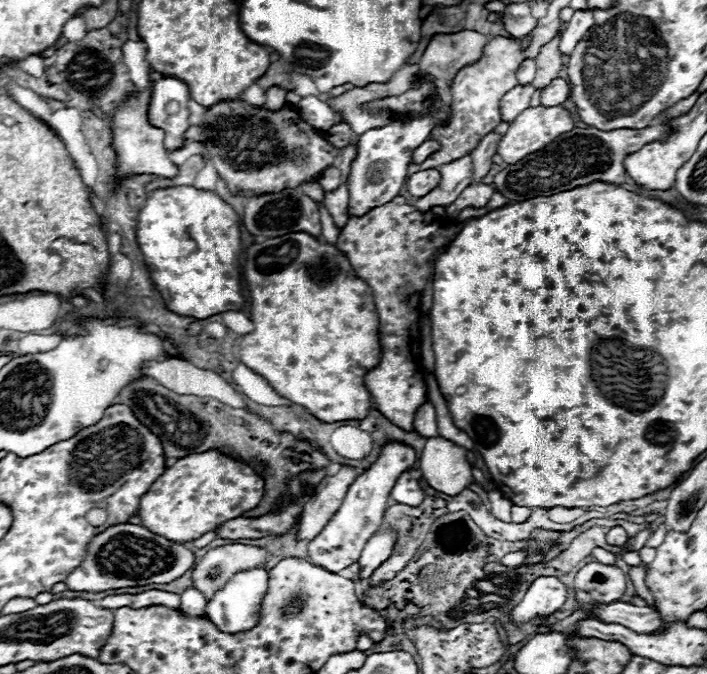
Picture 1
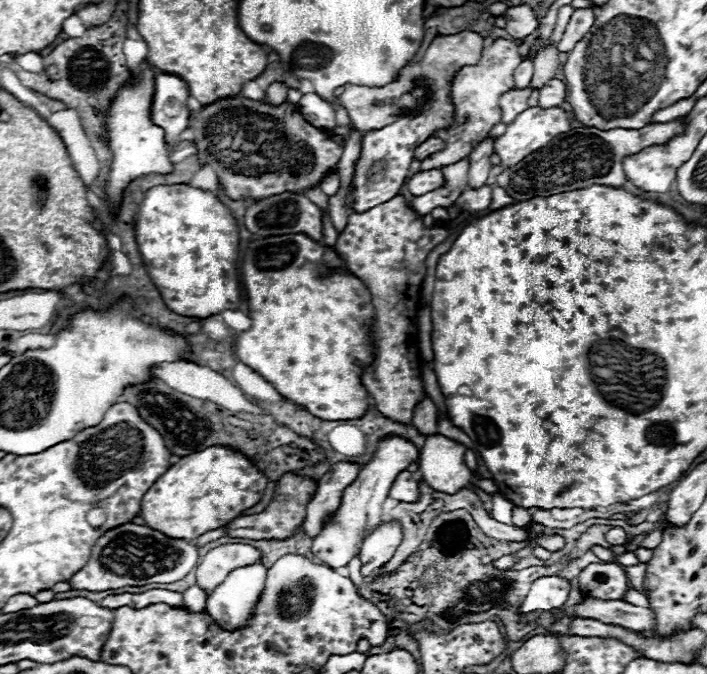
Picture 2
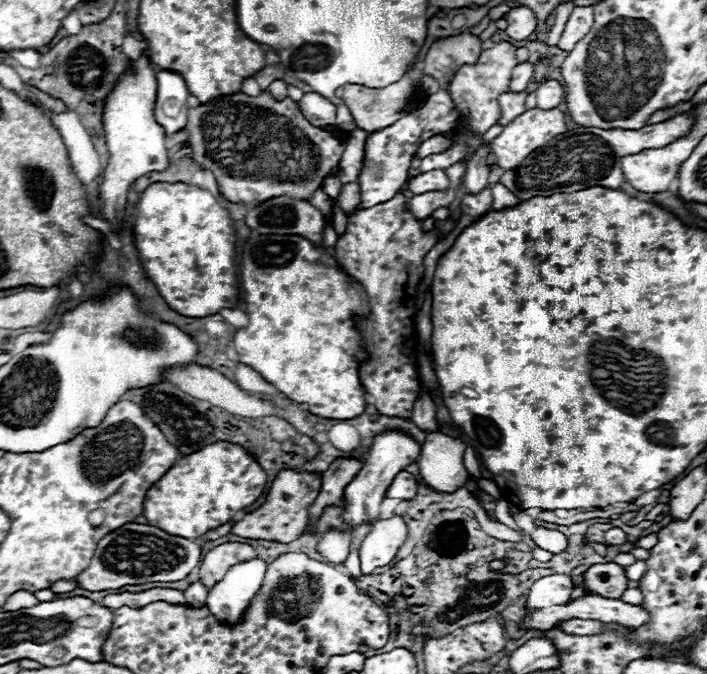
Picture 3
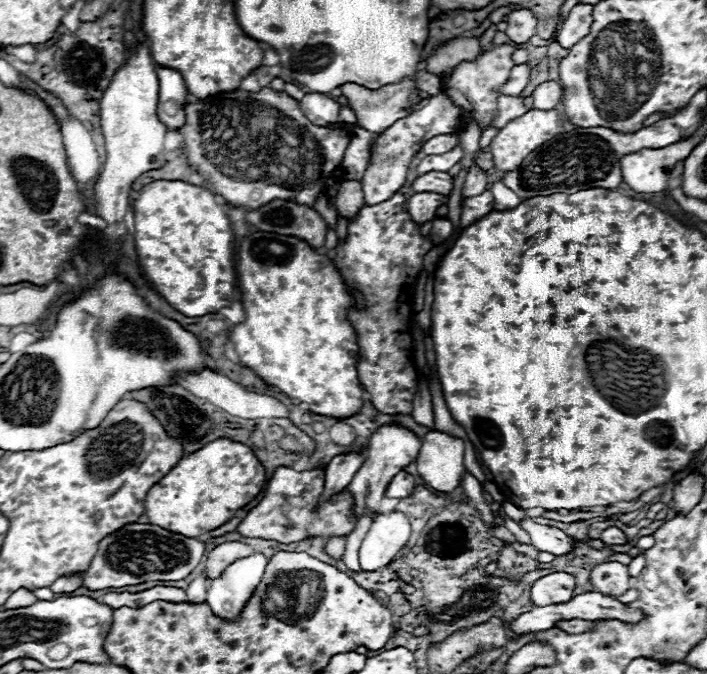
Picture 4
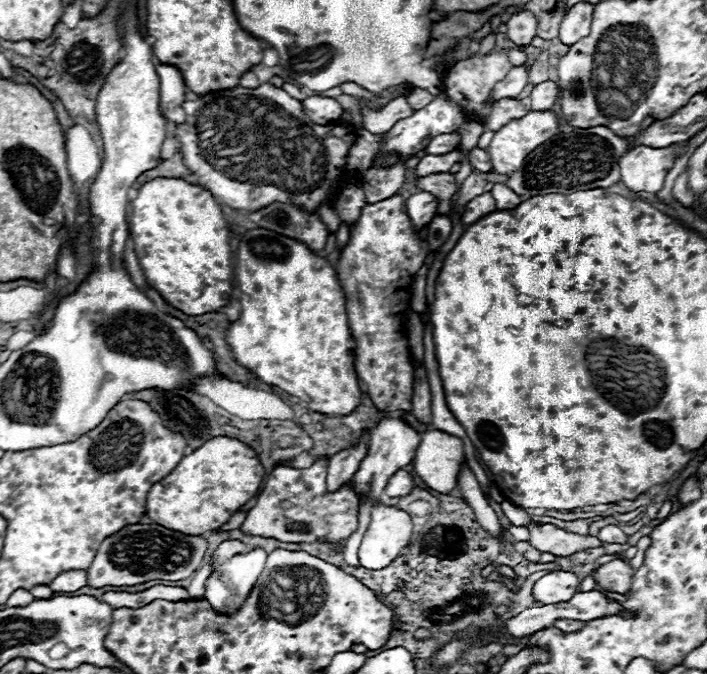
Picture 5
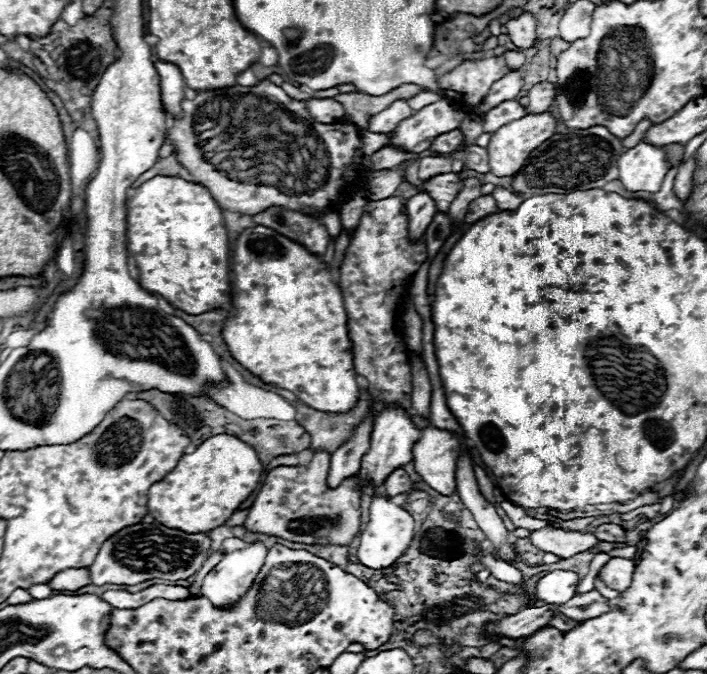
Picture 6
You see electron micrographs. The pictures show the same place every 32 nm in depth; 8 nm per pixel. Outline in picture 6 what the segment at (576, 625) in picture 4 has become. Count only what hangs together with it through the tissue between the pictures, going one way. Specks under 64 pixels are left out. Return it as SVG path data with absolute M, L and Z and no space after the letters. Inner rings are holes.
M558 614L558 616L554 616L554 618L550 620L550 624L548 624L548 626L552 626L552 628L558 628L558 630L564 630L564 632L568 632L568 630L572 630L574 626L578 626L578 622L576 622L576 620L570 620L570 618L562 616L562 614Z

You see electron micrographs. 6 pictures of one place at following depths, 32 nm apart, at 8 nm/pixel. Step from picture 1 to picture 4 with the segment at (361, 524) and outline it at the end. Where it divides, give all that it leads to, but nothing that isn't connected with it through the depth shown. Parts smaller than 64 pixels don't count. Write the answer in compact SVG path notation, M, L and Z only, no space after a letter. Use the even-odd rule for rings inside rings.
M384 424L370 436L368 450L366 450L368 456L362 462L362 468L356 472L356 476L348 484L348 490L356 500L356 508L354 508L356 518L362 514L364 508L370 508L372 512L380 510L380 502L382 502L386 486L390 484L394 474L398 474L402 468L406 468L410 462L416 460L418 450L420 450L420 438L412 430L400 424ZM326 538L324 544L326 544L326 552L332 558L342 558L344 546L346 546L346 538Z

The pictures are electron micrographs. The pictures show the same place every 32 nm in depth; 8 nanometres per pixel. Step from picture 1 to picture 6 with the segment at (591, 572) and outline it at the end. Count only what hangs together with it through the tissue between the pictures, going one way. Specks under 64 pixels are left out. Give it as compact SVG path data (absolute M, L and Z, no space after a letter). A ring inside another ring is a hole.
M612 558L602 568L602 572L598 576L612 590L626 590L632 582L632 574L634 574L634 560L632 558Z

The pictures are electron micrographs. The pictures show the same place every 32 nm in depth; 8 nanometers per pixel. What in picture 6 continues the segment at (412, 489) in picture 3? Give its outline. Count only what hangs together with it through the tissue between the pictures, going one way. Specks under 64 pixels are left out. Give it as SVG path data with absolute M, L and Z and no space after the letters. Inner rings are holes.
M402 468L394 470L394 472L384 480L384 492L386 492L388 496L402 494L402 492L406 492L408 488L412 488L412 482L410 482L408 474L406 474Z

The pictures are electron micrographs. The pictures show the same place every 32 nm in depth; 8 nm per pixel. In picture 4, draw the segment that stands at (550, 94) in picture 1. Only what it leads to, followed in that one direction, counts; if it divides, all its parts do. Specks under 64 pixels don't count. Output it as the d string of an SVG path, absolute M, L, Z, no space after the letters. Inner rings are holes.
M548 80L536 86L536 90L532 92L534 98L534 108L536 110L552 110L558 106L560 98L562 98L562 88L558 82Z

